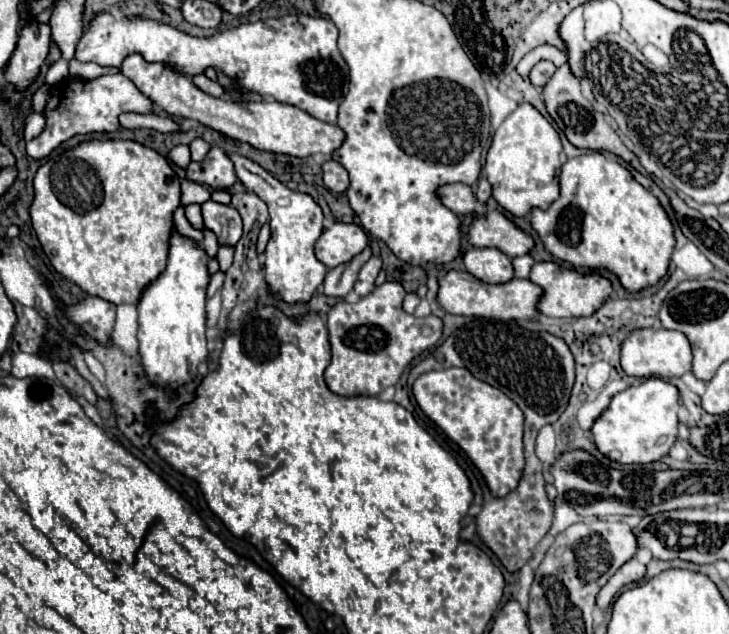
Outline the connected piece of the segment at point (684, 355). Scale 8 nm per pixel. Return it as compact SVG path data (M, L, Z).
M638 328L638 330L632 330L630 336L622 342L620 362L622 362L622 370L628 376L636 376L636 378L652 378L654 376L654 378L670 380L670 378L690 372L690 362L692 362L690 342L678 330Z

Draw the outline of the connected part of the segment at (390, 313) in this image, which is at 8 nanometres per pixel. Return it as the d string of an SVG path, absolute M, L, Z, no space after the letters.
M384 282L382 286L374 288L368 296L362 300L348 304L340 300L330 312L328 312L328 334L332 344L332 362L324 372L328 388L338 396L378 396L388 386L394 386L400 380L400 374L404 368L426 348L432 348L440 336L442 336L442 320L436 316L428 318L416 318L402 310L402 298L404 288L400 282Z

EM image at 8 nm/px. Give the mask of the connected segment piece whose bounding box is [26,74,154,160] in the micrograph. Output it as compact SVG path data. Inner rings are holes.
M110 74L96 78L92 82L80 82L74 78L68 78L68 84L64 82L58 88L52 88L50 98L46 102L46 128L40 136L30 140L26 144L26 152L34 160L42 160L50 156L60 144L74 136L86 136L86 134L110 134L122 130L118 116L124 112L136 112L136 114L152 114L152 100L144 96L124 74ZM68 86L68 92L66 92ZM62 108L68 110L62 110Z

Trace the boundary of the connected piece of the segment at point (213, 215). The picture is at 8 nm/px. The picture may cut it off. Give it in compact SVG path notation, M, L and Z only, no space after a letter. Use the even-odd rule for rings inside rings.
M208 200L202 204L202 216L204 226L216 234L220 246L236 246L242 238L242 218L232 206Z

